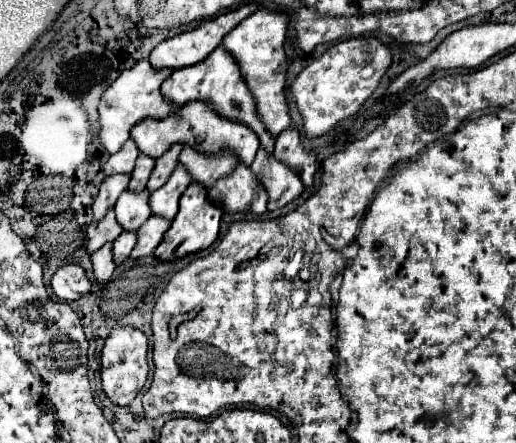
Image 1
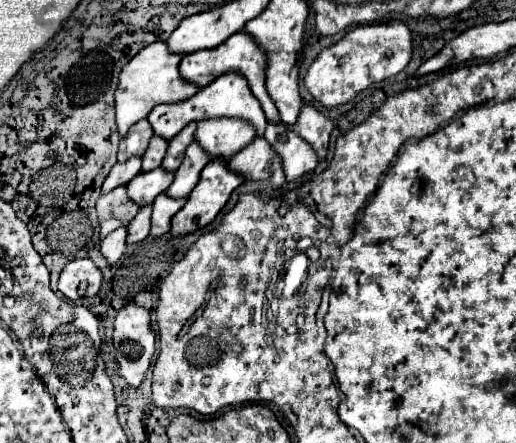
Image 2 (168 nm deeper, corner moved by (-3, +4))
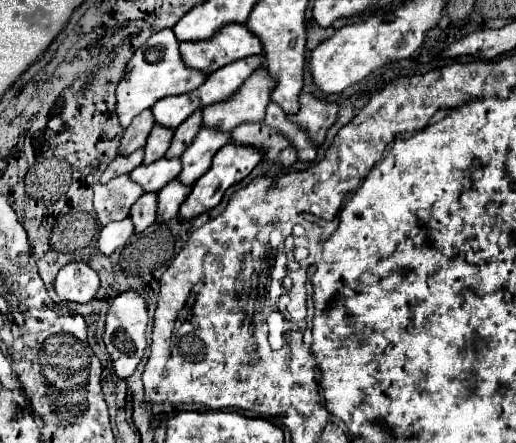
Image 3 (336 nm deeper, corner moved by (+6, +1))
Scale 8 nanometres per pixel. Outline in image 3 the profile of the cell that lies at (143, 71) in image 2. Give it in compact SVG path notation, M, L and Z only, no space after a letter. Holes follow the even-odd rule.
M163 29L155 33L143 47L135 51L131 57L125 77L117 85L117 115L123 127L129 127L133 117L137 117L141 111L151 109L159 99L169 95L181 95L197 89L207 75L199 69L191 69L183 63L179 53L179 41L171 29Z

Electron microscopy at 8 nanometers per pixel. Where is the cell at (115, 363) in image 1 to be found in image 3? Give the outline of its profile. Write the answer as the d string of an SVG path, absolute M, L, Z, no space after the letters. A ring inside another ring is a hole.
M129 289L129 291L123 291L119 293L109 311L107 311L107 321L105 321L105 333L103 333L103 341L107 345L107 351L109 355L113 357L113 365L115 365L115 373L117 377L121 379L127 379L135 367L139 365L141 357L143 357L143 351L145 351L145 327L147 327L147 321L149 321L149 315L147 315L147 301L135 291L135 289Z

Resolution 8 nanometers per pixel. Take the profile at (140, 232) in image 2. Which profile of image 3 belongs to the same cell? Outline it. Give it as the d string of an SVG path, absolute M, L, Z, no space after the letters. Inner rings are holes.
M143 193L131 207L131 219L137 233L153 225L155 215L157 215L157 193Z

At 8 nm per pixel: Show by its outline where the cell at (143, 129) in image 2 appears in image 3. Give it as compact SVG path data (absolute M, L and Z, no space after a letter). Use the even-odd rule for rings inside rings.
M151 109L143 111L139 117L135 117L135 121L131 121L131 125L125 129L125 135L121 139L121 147L119 147L119 153L121 155L129 155L133 153L135 149L141 149L145 147L145 141L151 133L155 125L155 117L151 113Z

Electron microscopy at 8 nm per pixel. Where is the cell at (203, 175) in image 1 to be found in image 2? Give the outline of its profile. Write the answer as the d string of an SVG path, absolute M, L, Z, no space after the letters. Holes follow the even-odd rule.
M224 118L220 122L202 122L194 134L194 140L210 156L228 162L236 152L246 148L256 138L256 132L248 122L236 122L236 118Z

